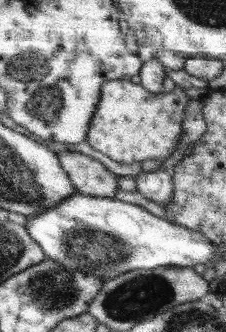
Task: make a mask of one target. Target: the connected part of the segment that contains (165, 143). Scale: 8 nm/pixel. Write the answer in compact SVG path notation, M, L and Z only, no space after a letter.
M120 79L106 82L101 88L98 108L86 134L86 142L94 150L106 154L114 162L142 162L146 166L155 165L156 161L163 163L172 152L176 152L176 146L184 134L184 110L191 99L182 86L177 86L172 92L164 93L162 90L161 94L154 94L141 84L132 84L132 80L126 82Z

